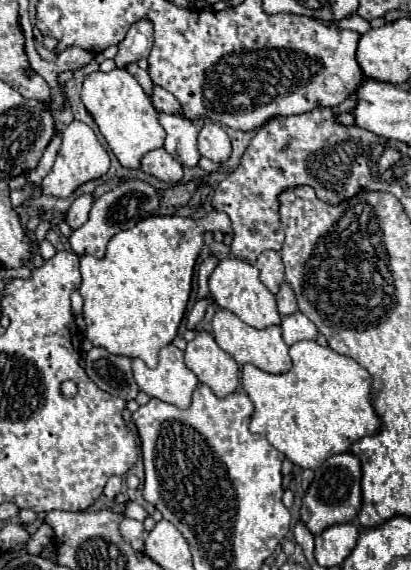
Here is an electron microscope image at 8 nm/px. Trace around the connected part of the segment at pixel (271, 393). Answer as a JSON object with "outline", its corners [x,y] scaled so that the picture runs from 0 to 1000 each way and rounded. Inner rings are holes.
{"outline":[[[732,596],[703,611],[703,625],[713,632],[713,646],[698,656],[655,656],[611,639],[591,642],[586,674],[606,691],[620,723],[611,730],[606,754],[640,761],[679,793],[689,793],[713,814],[752,825],[771,825],[800,800],[844,793],[859,775],[883,765],[903,765],[927,751],[927,733],[917,730],[903,709],[903,656],[878,646],[859,628],[835,625],[800,607],[776,607],[766,596]]]}

